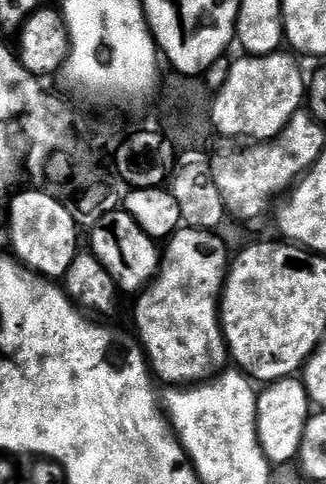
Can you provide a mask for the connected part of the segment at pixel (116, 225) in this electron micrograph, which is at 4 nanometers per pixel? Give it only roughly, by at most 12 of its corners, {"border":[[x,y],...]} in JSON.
{"border":[[124,209],[90,231],[90,251],[121,292],[141,292],[161,254]]}

